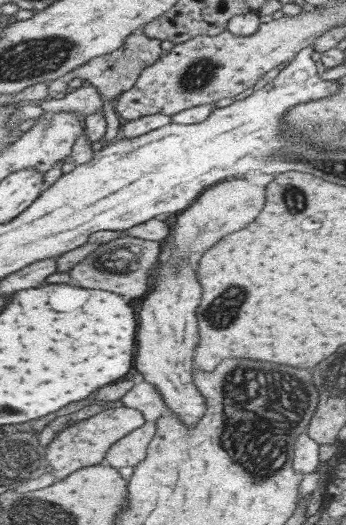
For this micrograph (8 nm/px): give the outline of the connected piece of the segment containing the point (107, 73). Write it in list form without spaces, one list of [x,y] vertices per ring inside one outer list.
[[[138,30],[130,36],[126,36],[124,42],[122,42],[122,46],[118,46],[116,50],[102,56],[96,56],[96,58],[88,60],[88,62],[85,62],[69,74],[50,81],[47,88],[48,98],[64,95],[67,92],[66,84],[72,78],[85,80],[87,84],[96,88],[96,92],[98,92],[98,96],[100,96],[100,100],[102,101],[103,116],[105,117],[106,124],[104,137],[110,139],[117,137],[119,130],[116,118],[118,116],[116,116],[116,112],[113,110],[112,103],[115,102],[115,98],[120,93],[134,84],[134,81],[143,69],[145,70],[147,67],[150,67],[150,64],[158,59],[160,52],[162,52],[160,41],[156,38],[150,38]]]

